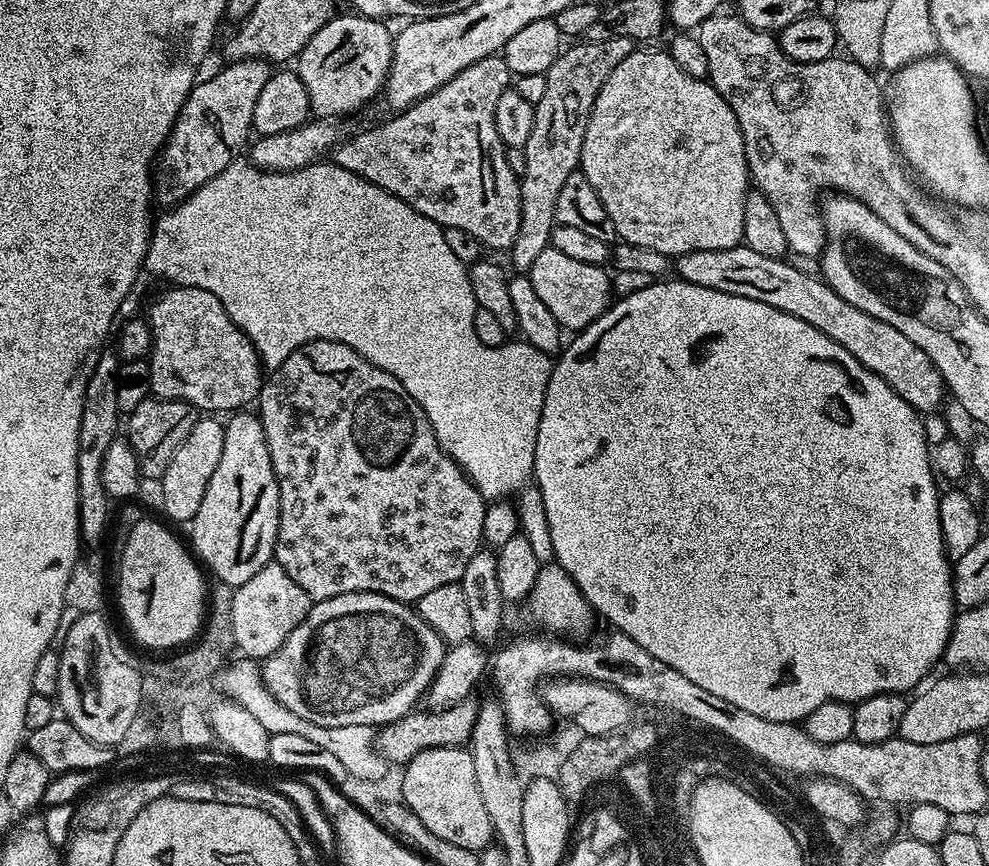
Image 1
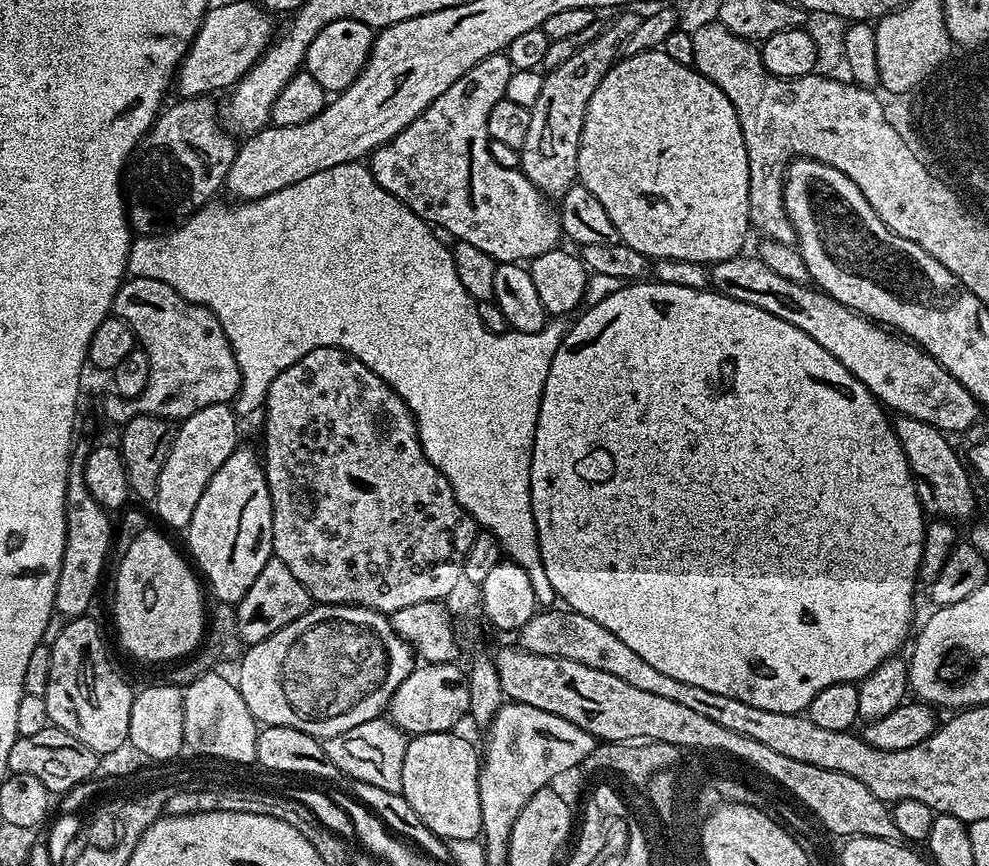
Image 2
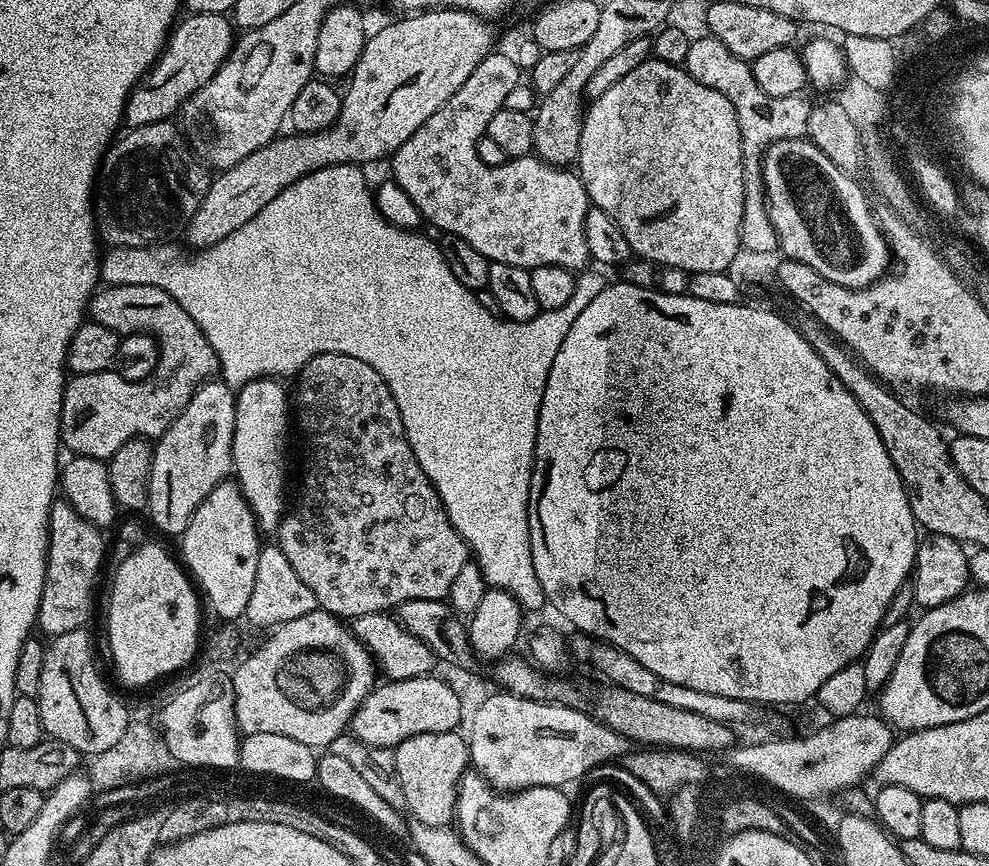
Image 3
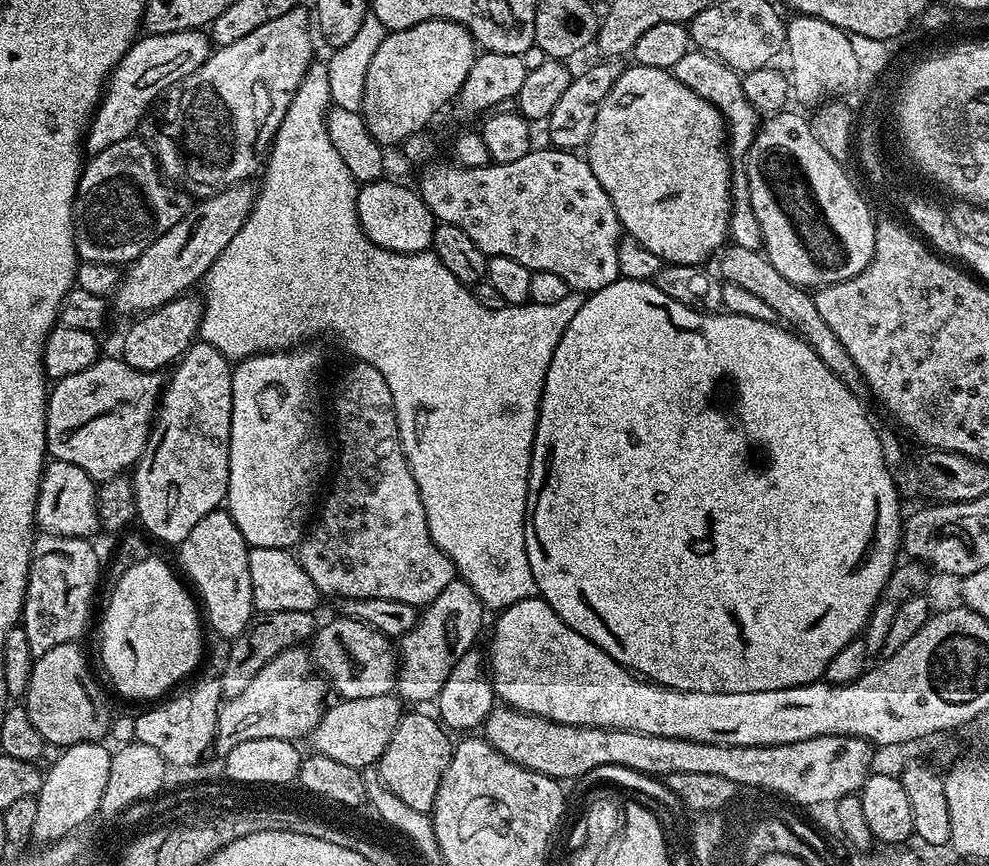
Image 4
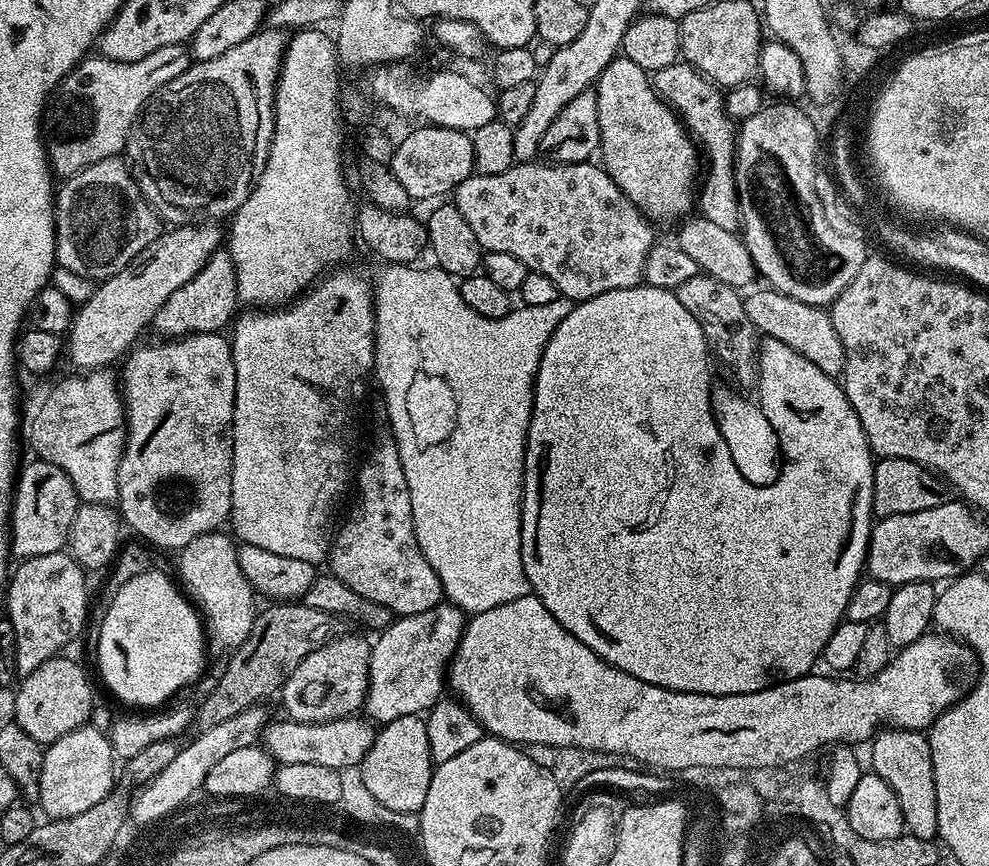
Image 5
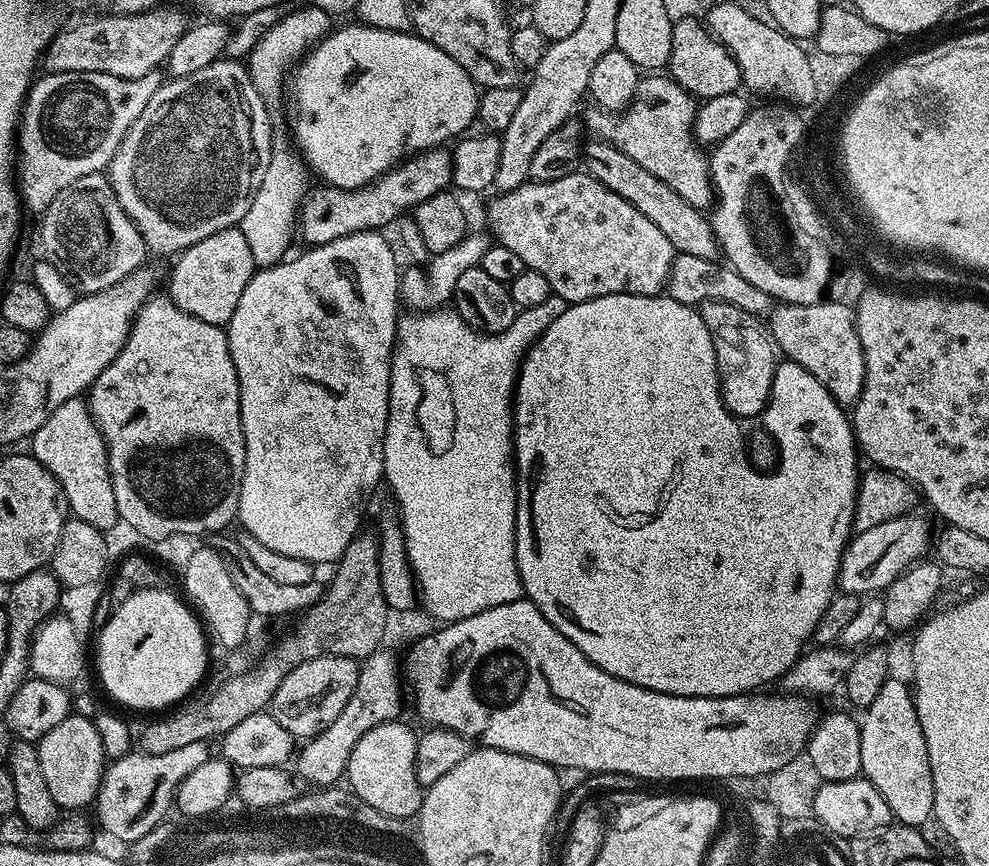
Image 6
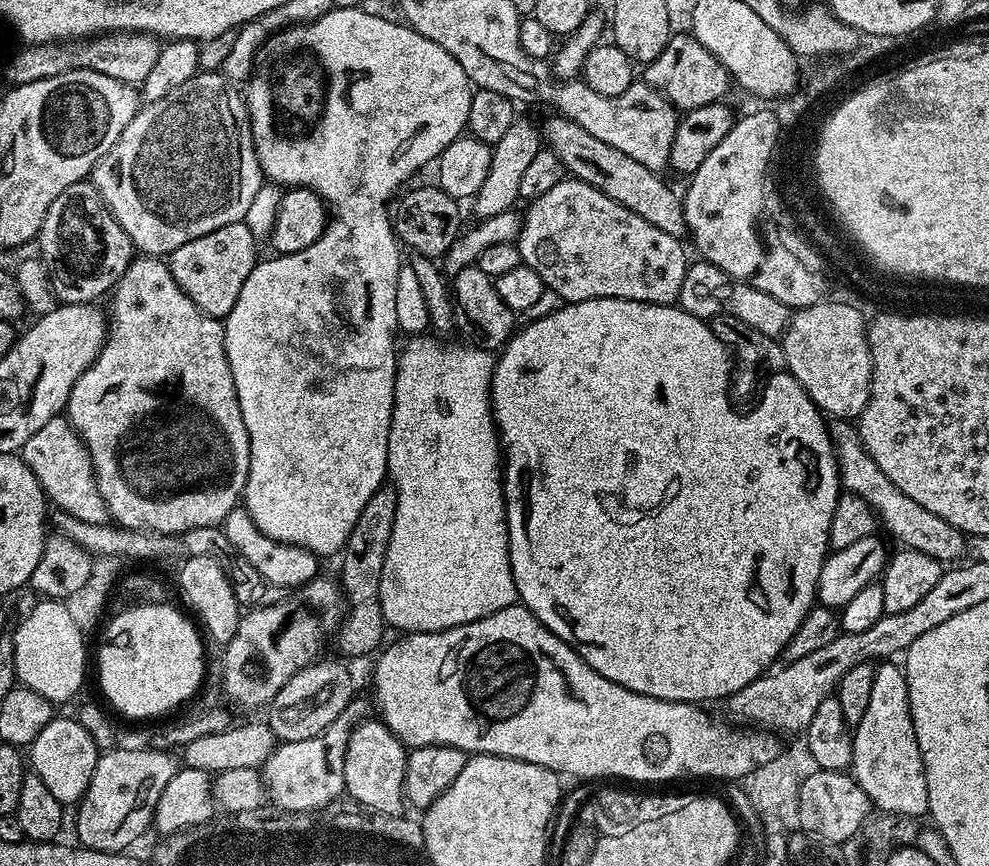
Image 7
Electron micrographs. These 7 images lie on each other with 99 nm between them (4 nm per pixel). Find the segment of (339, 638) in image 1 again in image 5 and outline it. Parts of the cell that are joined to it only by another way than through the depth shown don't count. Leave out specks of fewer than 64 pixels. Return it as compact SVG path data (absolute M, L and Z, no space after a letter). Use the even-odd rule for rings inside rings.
M253 706L242 710L234 718L226 718L226 722L221 724L213 723L203 729L201 736L196 736L189 742L188 748L181 747L176 753L174 762L166 766L154 778L150 778L145 784L139 785L135 789L136 793L130 796L130 820L136 824L152 824L155 820L160 820L163 816L171 817L177 810L183 809L188 799L197 791L203 789L206 782L206 774L214 770L217 762L222 762L226 754L231 754L233 750L239 748L251 748L257 743L258 737L266 727L263 707Z

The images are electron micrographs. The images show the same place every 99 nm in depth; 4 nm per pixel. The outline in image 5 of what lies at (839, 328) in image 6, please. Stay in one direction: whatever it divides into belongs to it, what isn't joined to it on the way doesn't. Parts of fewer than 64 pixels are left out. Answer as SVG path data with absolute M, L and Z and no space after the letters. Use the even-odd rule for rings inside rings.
M767 286L749 291L744 296L744 306L746 318L754 322L757 333L770 340L786 342L790 350L802 354L802 358L810 358L810 362L814 362L814 366L818 366L818 370L822 370L827 376L839 377L843 373L845 355L842 338L838 338L832 317L823 307L798 302L798 298L790 298Z

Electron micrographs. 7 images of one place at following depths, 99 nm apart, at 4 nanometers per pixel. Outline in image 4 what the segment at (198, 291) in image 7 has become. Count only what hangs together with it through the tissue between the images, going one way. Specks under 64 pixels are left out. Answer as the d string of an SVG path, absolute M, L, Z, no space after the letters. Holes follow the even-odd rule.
M192 294L177 296L176 299L163 304L161 308L154 308L151 312L145 312L128 328L128 333L124 336L124 341L120 344L119 359L126 366L130 366L139 372L160 372L169 366L175 365L180 357L188 351L188 348L197 339L200 331L200 319L204 313L204 305L199 299L196 300Z

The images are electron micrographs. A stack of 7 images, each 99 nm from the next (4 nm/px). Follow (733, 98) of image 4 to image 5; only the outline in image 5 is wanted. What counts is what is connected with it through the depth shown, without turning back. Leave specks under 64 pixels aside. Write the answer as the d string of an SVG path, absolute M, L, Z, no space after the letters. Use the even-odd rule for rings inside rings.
M683 62L665 66L657 72L651 73L650 79L652 87L659 94L660 99L680 117L684 127L688 129L689 136L702 149L702 156L706 161L706 171L703 173L702 183L698 188L699 215L716 223L721 230L736 232L740 226L740 203L736 193L736 134L738 128L734 121L728 117L728 111L724 105L724 92L708 77L702 75L697 68Z

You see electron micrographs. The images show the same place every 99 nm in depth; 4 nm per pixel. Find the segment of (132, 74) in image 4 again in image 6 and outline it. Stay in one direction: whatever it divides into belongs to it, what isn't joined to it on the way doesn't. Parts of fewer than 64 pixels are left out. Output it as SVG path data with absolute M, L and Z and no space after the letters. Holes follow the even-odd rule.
M159 71L142 74L142 78L114 78L114 74L97 72L49 72L41 75L24 97L16 138L16 162L14 175L18 185L18 195L23 207L35 214L42 214L54 198L70 182L86 178L86 174L104 172L114 154L120 149L126 130L146 110L146 102L160 88L162 76Z

